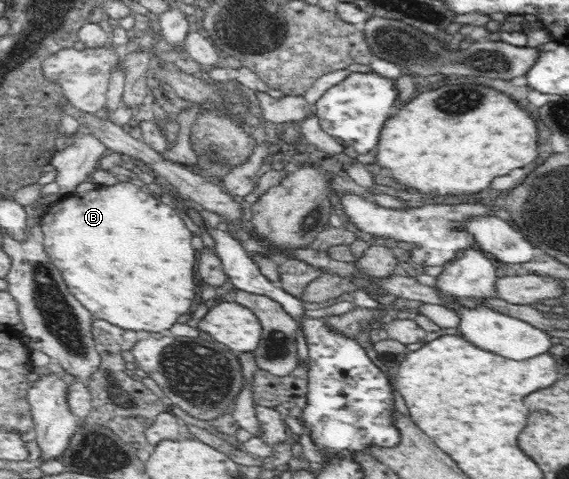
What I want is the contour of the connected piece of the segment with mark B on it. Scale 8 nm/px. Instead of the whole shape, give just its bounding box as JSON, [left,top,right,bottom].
[38,182,198,336]

